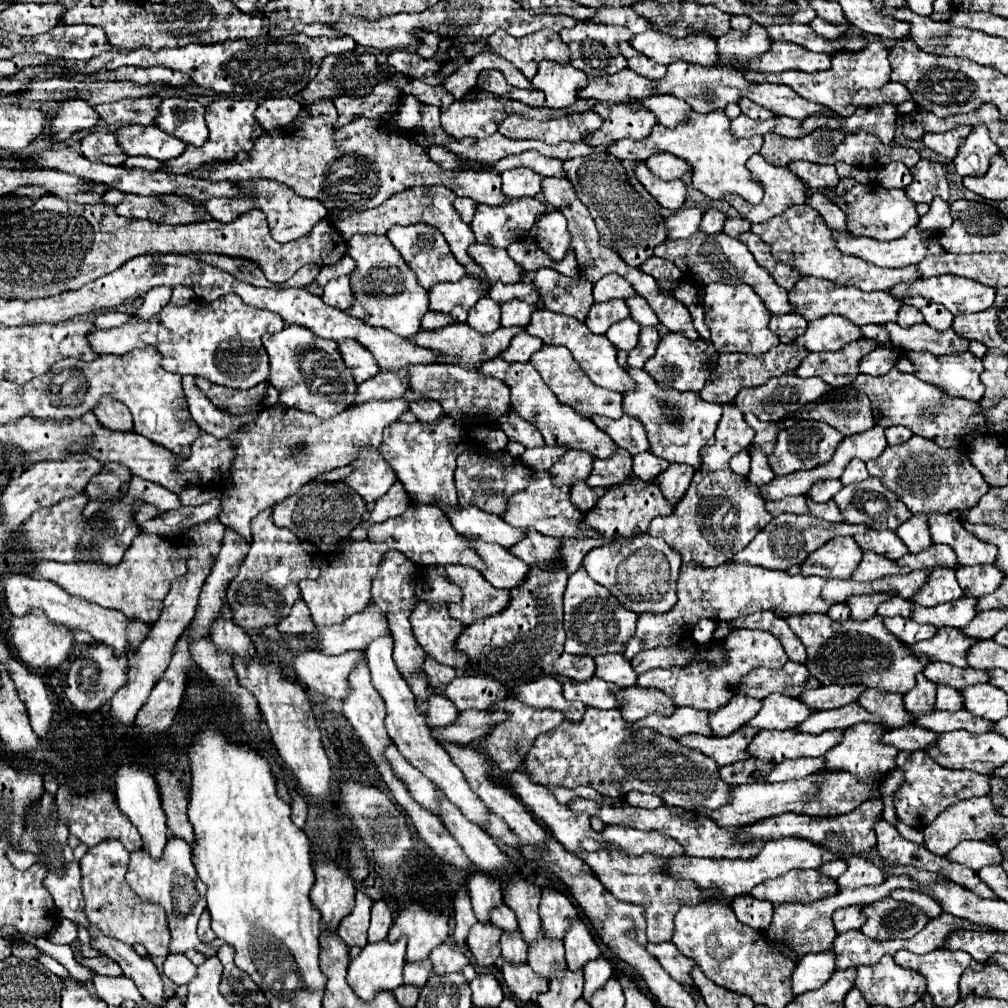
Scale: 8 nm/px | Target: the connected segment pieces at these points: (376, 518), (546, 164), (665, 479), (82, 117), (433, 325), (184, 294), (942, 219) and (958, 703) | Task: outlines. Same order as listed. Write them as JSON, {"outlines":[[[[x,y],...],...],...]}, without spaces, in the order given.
{"outlines":[[[[396,481],[394,487],[384,497],[380,497],[376,501],[376,505],[374,505],[374,509],[370,513],[370,519],[364,521],[362,527],[368,531],[372,523],[382,523],[382,521],[386,521],[386,519],[390,519],[394,515],[400,515],[402,511],[405,511],[411,505],[411,502],[410,497],[402,487],[402,483]]],[[[524,151],[520,155],[504,157],[504,161],[496,161],[496,165],[472,165],[472,169],[492,169],[498,173],[504,173],[506,169],[512,169],[512,167],[528,167],[544,177],[546,175],[548,177],[564,177],[560,159],[550,159],[550,157],[544,157],[536,151]]],[[[670,463],[668,469],[664,473],[660,473],[660,477],[656,477],[656,483],[660,485],[664,497],[668,501],[680,501],[692,481],[694,475],[694,467],[682,465],[682,463]]],[[[64,101],[58,109],[58,115],[50,123],[50,133],[62,141],[68,139],[74,131],[92,129],[98,123],[98,119],[100,115],[94,111],[92,105],[88,105],[88,101]]],[[[428,311],[422,318],[421,327],[424,330],[433,330],[454,323],[456,323],[456,321],[449,314]]],[[[174,287],[172,289],[172,303],[174,305],[186,305],[188,301],[194,299],[194,291],[190,287]]],[[[936,197],[930,205],[930,211],[920,217],[918,227],[920,229],[948,229],[952,225],[952,215],[950,215],[950,203]]],[[[948,685],[936,687],[936,709],[940,711],[958,711],[962,709],[962,697],[956,689]]]]}

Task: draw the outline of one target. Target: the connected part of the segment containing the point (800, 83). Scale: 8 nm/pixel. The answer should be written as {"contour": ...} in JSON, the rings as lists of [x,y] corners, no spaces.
{"contour":[[[870,43],[860,53],[834,53],[832,55],[832,67],[828,71],[820,73],[800,73],[800,71],[784,71],[784,73],[764,73],[764,71],[744,71],[744,77],[752,83],[778,83],[792,87],[800,97],[820,103],[832,111],[836,111],[842,117],[854,115],[852,97],[858,89],[878,89],[884,83],[890,81],[890,61],[888,51],[882,43]]]}

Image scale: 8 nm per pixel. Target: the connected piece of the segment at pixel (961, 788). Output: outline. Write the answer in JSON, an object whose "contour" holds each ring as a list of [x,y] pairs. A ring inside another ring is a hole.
{"contour":[[[900,751],[898,753],[898,767],[904,771],[904,785],[894,795],[894,807],[900,821],[904,821],[910,827],[922,829],[928,823],[932,823],[940,811],[944,811],[948,805],[970,799],[970,797],[984,797],[990,793],[990,777],[980,773],[970,773],[968,769],[956,771],[936,765],[924,751]]]}

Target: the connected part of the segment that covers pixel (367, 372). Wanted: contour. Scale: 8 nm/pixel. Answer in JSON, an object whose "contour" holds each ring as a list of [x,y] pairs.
{"contour":[[[342,341],[338,345],[338,353],[342,355],[346,367],[352,371],[356,383],[362,383],[378,373],[378,365],[376,365],[372,353],[368,353],[360,343]]]}

